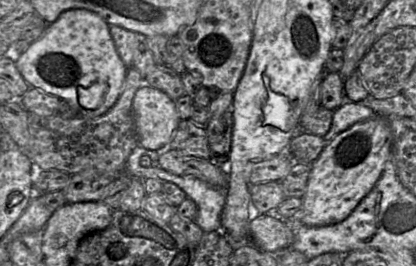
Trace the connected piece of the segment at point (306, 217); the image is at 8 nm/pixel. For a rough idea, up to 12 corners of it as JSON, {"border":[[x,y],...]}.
{"border":[[385,117],[339,133],[311,164],[311,227],[345,220],[381,177]]}

